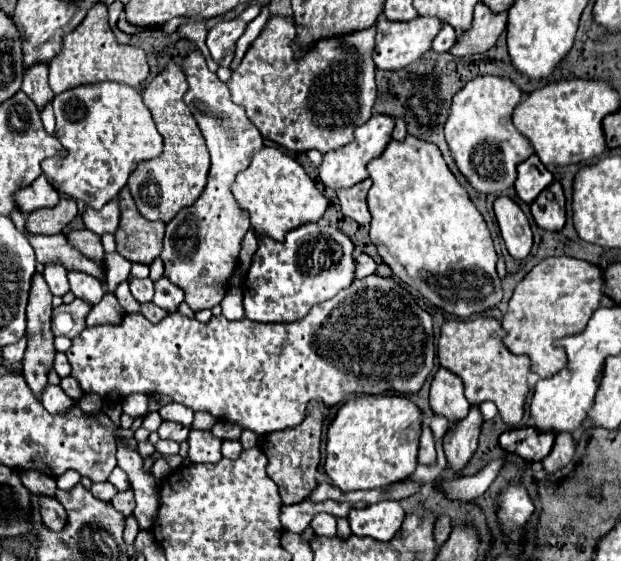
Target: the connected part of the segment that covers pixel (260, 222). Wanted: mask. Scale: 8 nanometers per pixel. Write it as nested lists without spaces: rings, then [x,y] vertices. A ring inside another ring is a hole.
[[[265,146],[251,156],[249,166],[237,174],[233,194],[241,208],[249,212],[251,228],[257,236],[267,234],[275,240],[283,240],[289,230],[305,222],[317,222],[329,204],[327,198],[315,188],[315,182],[307,176],[303,166],[273,146]]]

